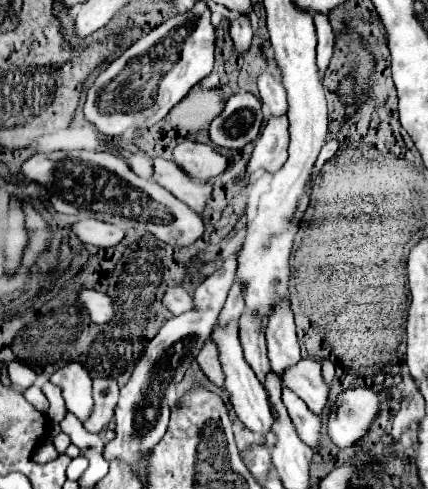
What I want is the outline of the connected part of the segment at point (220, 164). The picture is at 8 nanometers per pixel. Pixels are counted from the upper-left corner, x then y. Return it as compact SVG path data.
M183 141L173 149L173 161L191 175L191 179L209 181L211 177L223 173L227 167L227 157L223 157L213 145L203 145L195 141Z

